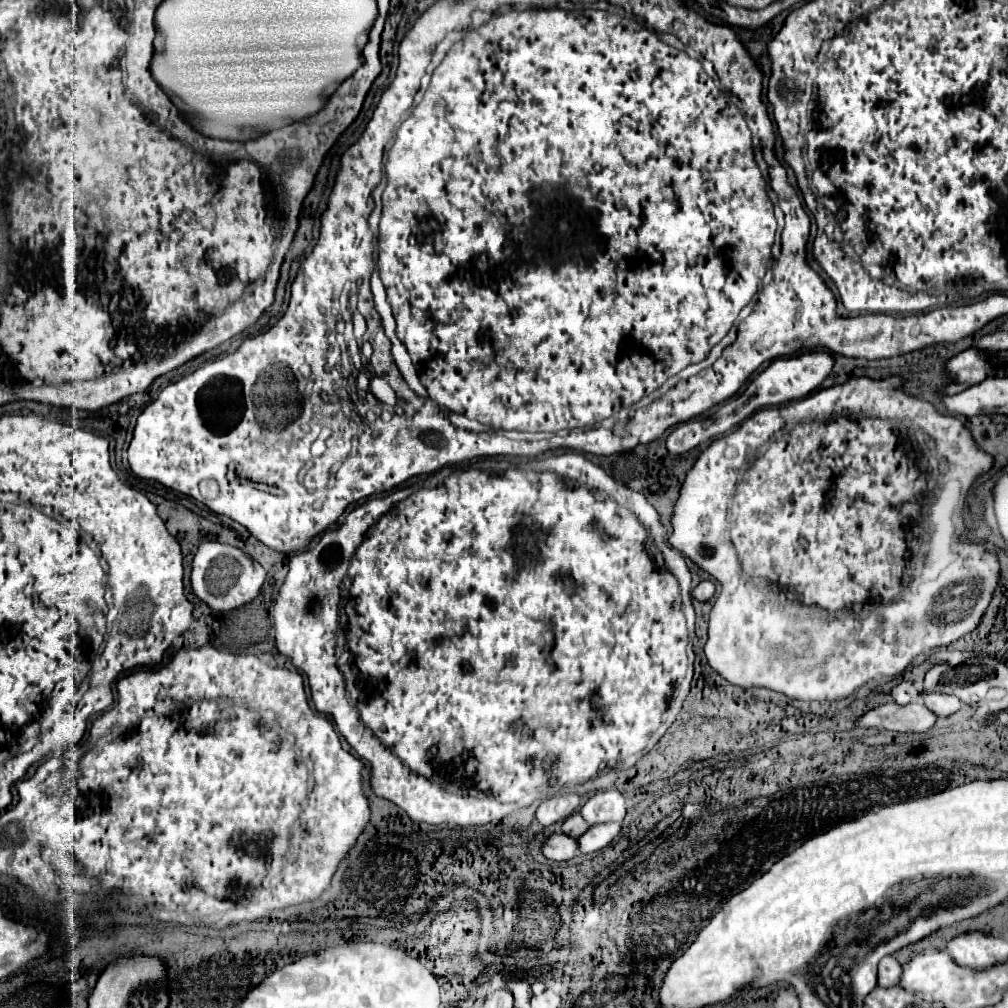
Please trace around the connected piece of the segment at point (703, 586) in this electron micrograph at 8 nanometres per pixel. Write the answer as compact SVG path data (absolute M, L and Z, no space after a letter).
M702 580L702 582L692 590L692 596L694 596L696 600L700 600L700 602L706 602L706 600L710 600L710 598L714 596L714 592L716 592L714 582L710 582L710 580Z

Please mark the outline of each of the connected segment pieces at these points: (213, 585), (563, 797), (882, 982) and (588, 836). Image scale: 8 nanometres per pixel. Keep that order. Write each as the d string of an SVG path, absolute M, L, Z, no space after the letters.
M202 542L192 560L192 590L200 600L204 600L210 608L218 612L234 610L238 606L252 602L258 596L264 578L264 568L256 560L246 556L240 548L234 548L230 544Z
M560 794L550 800L544 800L536 810L536 820L546 828L550 824L562 822L580 806L580 796L576 794Z
M886 956L878 964L878 986L880 988L892 988L900 982L900 972L902 966L894 956Z
M604 822L604 824L592 826L586 834L582 834L578 838L580 852L592 854L596 850L602 850L604 846L608 846L620 834L620 830L622 830L622 822Z

